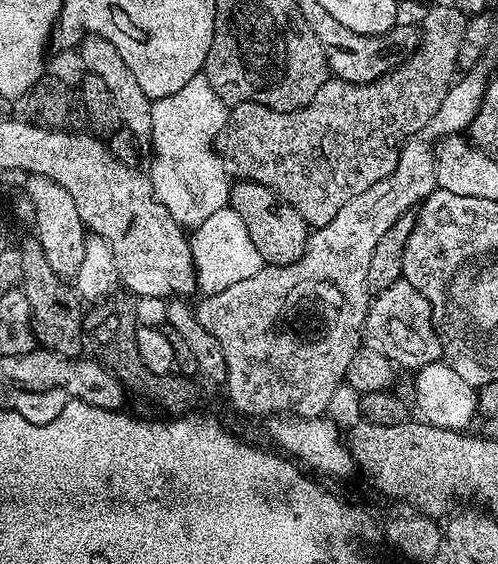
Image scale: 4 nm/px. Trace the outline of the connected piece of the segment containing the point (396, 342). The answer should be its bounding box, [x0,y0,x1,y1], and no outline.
[366,279,441,370]

